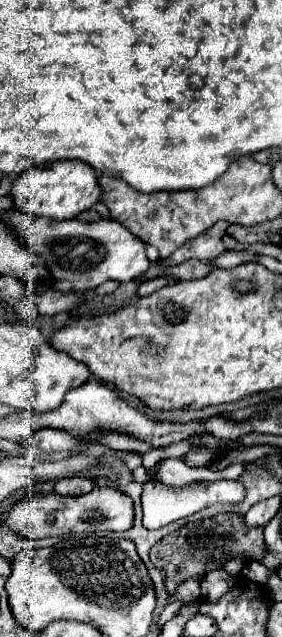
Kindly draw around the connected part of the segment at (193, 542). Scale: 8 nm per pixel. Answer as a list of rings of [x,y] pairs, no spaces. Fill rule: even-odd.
[[[225,513],[225,515],[215,515],[211,519],[203,519],[197,523],[191,523],[191,527],[181,527],[175,535],[169,533],[161,541],[157,541],[151,547],[151,563],[163,571],[165,579],[165,589],[173,593],[179,583],[183,583],[189,577],[199,579],[199,573],[205,571],[205,563],[209,557],[217,557],[219,565],[223,567],[231,557],[237,553],[245,555],[245,563],[257,561],[263,557],[263,527],[259,529],[249,529],[243,523],[243,515],[237,513]]]

